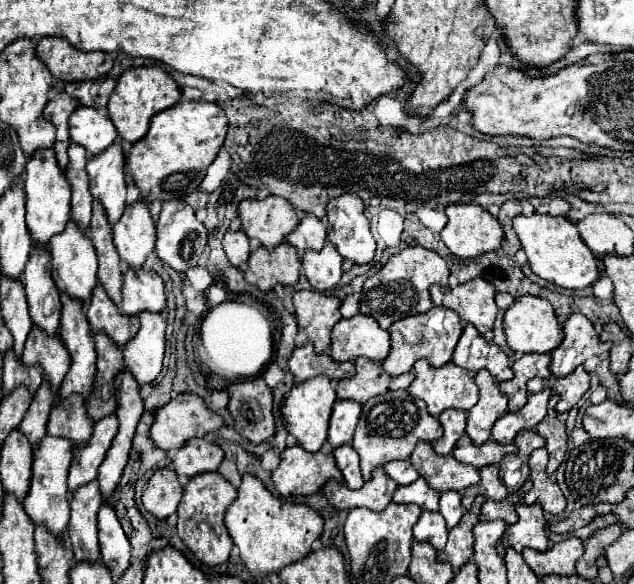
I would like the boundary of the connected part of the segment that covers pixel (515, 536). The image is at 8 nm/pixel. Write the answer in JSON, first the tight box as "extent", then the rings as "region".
{"extent":[498,504,548,556],"region":[[[516,504],[516,512],[520,520],[512,526],[506,528],[502,540],[498,542],[498,554],[504,556],[506,548],[514,548],[516,552],[522,552],[524,548],[534,548],[534,550],[546,550],[548,548],[548,538],[544,532],[546,520],[544,520],[544,510],[540,504]]]}

